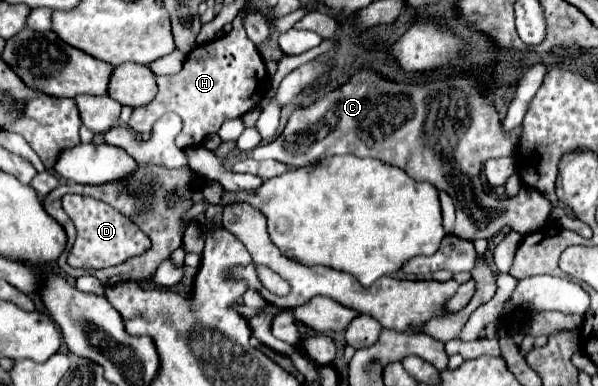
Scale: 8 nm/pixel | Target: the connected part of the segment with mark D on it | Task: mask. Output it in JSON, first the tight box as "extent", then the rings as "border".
{"extent":[62,194,150,268],"border":[[[64,194],[62,208],[70,216],[76,226],[76,242],[68,254],[68,262],[76,268],[108,268],[124,262],[130,256],[146,252],[150,248],[148,236],[124,214],[100,202],[96,198],[80,196],[80,194]]]}

